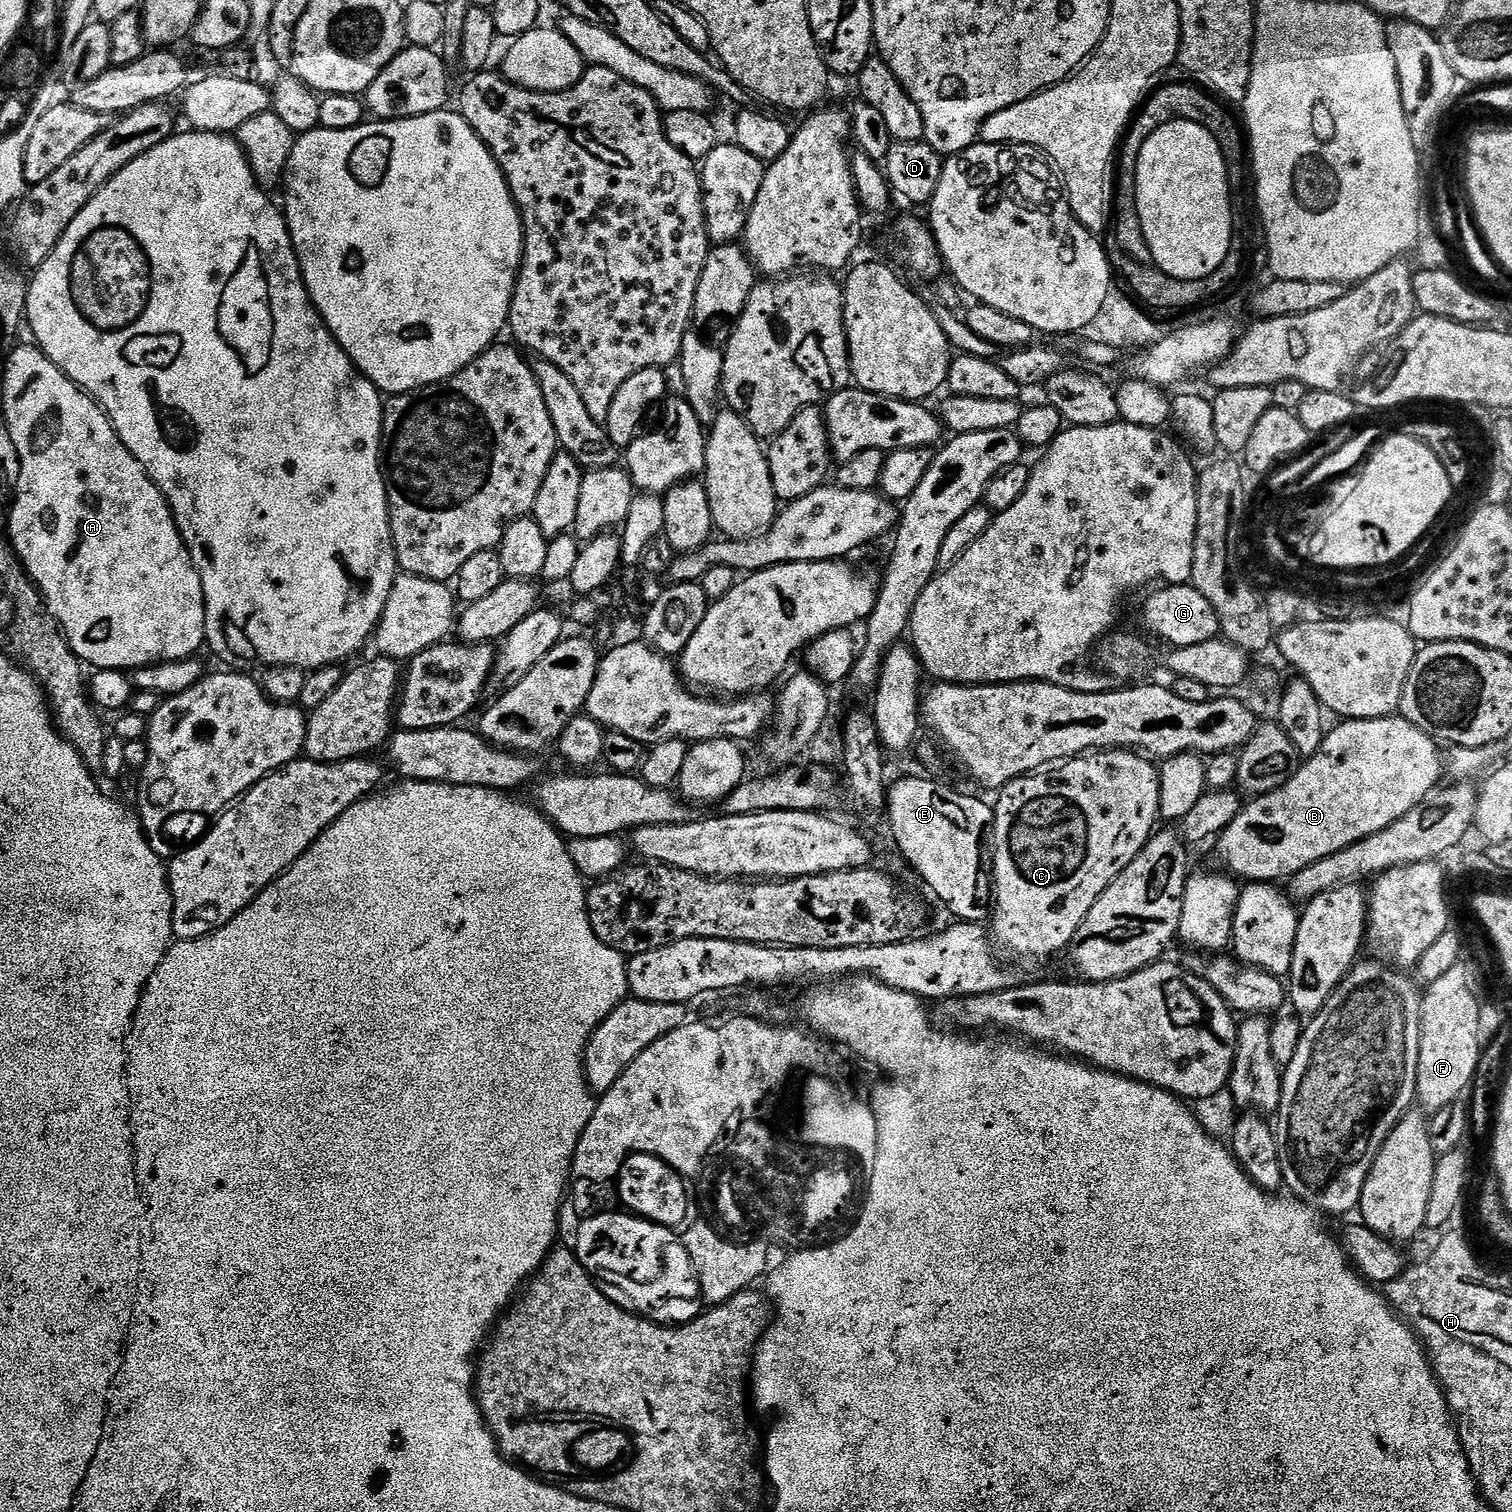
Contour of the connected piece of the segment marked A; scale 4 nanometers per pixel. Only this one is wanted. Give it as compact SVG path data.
M21 343L19 346L13 347L9 352L4 368L4 412L2 418L6 422L6 426L10 430L10 438L14 440L16 453L20 459L20 470L16 474L14 481L14 493L16 497L12 500L12 509L8 512L8 536L10 546L16 551L16 557L20 559L24 569L28 571L28 577L31 578L33 584L40 590L40 595L44 597L45 604L48 605L48 612L56 620L60 626L61 632L68 640L68 645L74 650L74 654L85 665L91 666L93 669L99 670L102 668L115 668L117 670L135 670L137 668L145 668L148 664L165 664L171 660L187 660L197 655L196 651L201 647L205 647L206 641L204 639L204 627L206 626L206 606L204 605L204 591L202 590L202 578L198 574L198 570L194 566L192 556L188 552L187 546L184 545L184 540L180 537L180 528L176 524L176 517L172 515L172 507L169 506L167 498L165 498L155 482L146 474L146 470L138 462L138 458L134 458L134 454L130 454L130 450L126 450L126 446L118 438L118 434L114 430L112 423L108 421L108 415L103 412L100 405L88 395L87 392L81 390L67 374L63 372L52 359L47 356L45 352L40 349L35 343L29 344Z

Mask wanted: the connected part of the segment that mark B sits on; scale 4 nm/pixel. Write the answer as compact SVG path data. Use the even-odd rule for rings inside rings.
M1399 714L1384 716L1382 719L1370 718L1369 720L1351 720L1345 719L1338 723L1336 729L1329 731L1321 743L1320 749L1307 757L1297 768L1287 782L1285 782L1278 790L1267 792L1264 796L1257 796L1249 799L1247 803L1241 807L1238 818L1234 818L1234 822L1230 822L1230 826L1225 832L1220 833L1218 843L1220 843L1220 860L1225 864L1227 871L1233 877L1239 878L1244 882L1284 882L1294 874L1298 874L1298 870L1302 870L1306 866L1310 866L1314 862L1318 862L1322 858L1326 858L1330 854L1334 854L1343 848L1349 848L1351 844L1357 844L1360 840L1365 840L1368 836L1378 834L1386 827L1392 825L1398 819L1402 818L1406 812L1412 810L1416 804L1425 798L1441 783L1441 776L1444 776L1444 758L1442 750L1438 747L1439 743L1428 733L1414 726L1409 720Z

